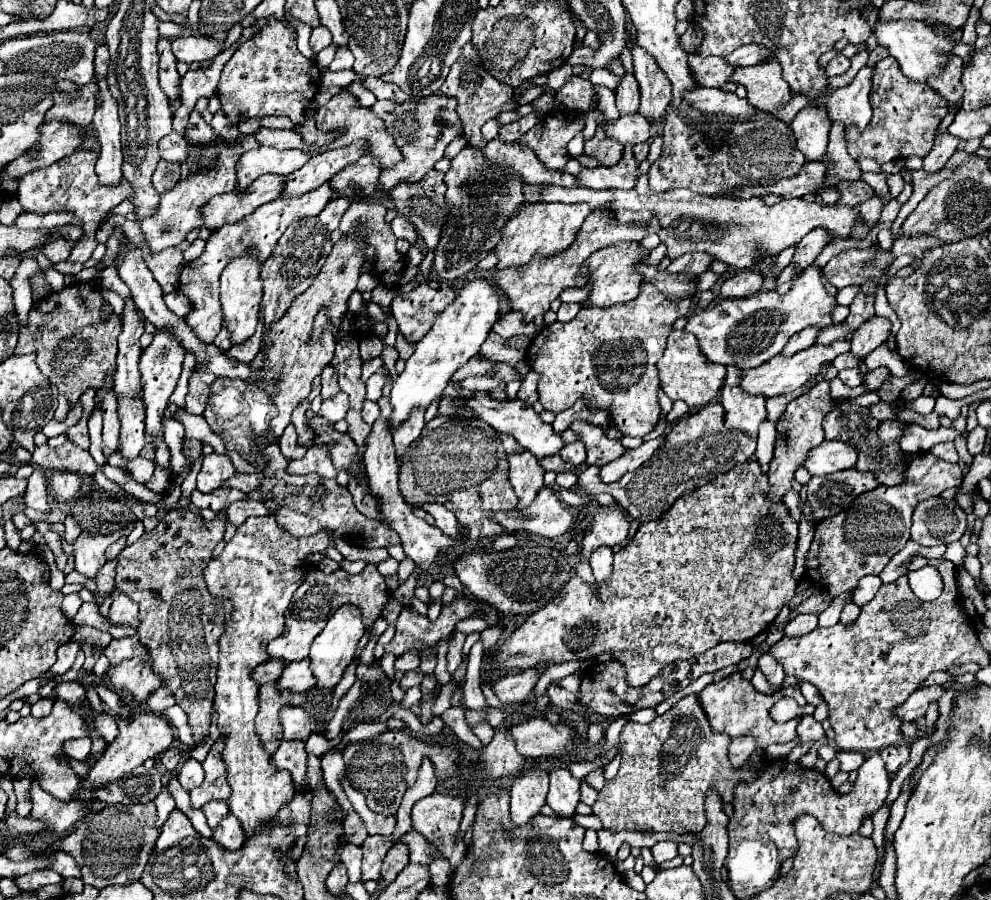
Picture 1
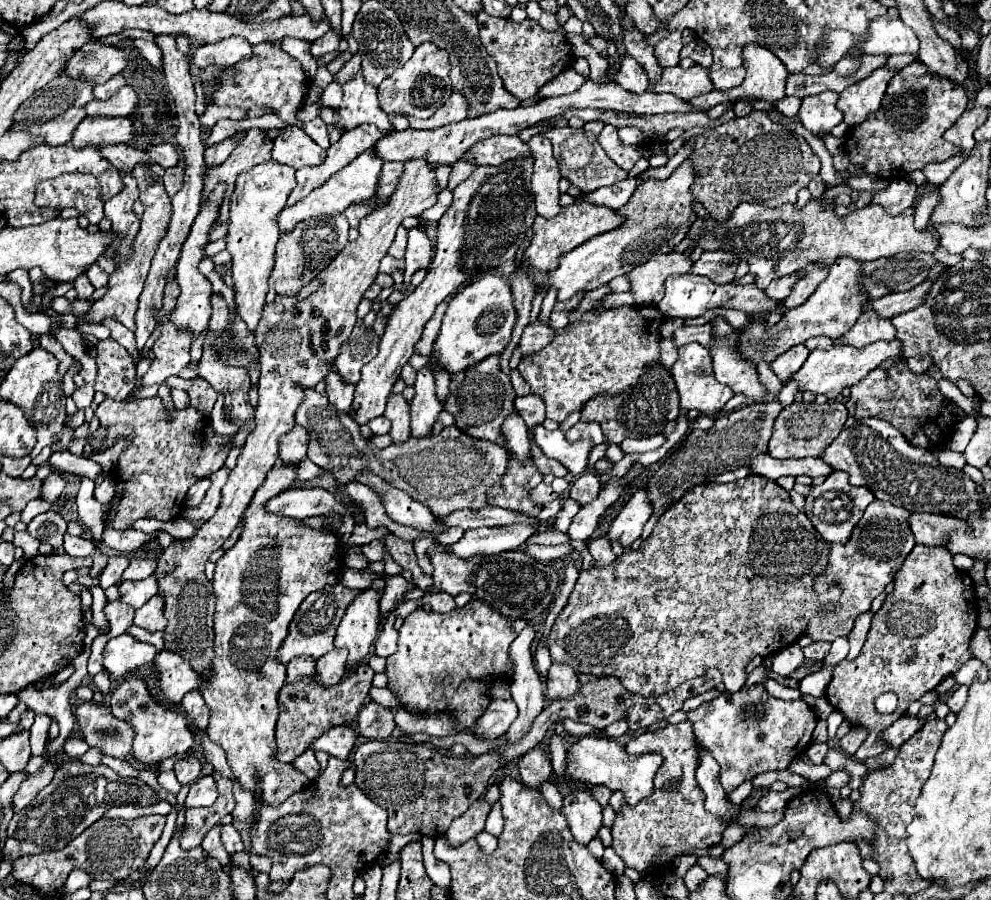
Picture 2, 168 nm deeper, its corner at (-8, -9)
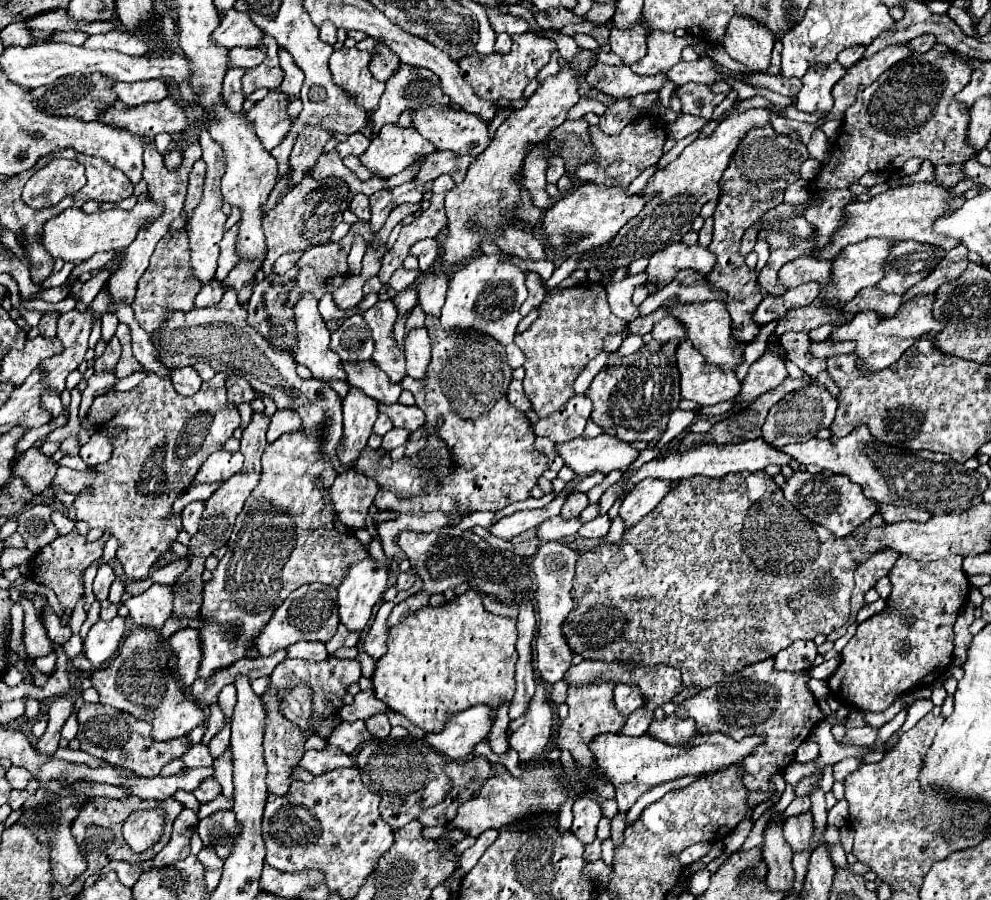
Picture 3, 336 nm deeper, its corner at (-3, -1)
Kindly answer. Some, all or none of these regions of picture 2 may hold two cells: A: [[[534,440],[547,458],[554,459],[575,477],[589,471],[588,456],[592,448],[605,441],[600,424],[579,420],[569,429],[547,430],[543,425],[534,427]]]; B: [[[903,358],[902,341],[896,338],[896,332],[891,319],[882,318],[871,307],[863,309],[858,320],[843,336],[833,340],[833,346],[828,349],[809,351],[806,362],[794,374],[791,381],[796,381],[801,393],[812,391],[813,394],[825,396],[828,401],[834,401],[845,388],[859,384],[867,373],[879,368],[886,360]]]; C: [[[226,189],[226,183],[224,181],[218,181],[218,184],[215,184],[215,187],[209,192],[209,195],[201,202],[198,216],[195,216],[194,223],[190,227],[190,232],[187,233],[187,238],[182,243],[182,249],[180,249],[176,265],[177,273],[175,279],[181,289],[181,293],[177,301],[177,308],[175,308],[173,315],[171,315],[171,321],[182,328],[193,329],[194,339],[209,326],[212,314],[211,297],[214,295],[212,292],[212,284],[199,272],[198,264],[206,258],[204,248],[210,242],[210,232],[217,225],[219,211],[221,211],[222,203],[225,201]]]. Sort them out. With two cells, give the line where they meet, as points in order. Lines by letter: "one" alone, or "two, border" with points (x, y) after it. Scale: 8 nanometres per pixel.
A: two, border (564, 430), (562, 432), (563, 435), (570, 441), (589, 438), (595, 444)
B: two, border (895, 338), (872, 341), (863, 347), (845, 344), (833, 345)
C: one

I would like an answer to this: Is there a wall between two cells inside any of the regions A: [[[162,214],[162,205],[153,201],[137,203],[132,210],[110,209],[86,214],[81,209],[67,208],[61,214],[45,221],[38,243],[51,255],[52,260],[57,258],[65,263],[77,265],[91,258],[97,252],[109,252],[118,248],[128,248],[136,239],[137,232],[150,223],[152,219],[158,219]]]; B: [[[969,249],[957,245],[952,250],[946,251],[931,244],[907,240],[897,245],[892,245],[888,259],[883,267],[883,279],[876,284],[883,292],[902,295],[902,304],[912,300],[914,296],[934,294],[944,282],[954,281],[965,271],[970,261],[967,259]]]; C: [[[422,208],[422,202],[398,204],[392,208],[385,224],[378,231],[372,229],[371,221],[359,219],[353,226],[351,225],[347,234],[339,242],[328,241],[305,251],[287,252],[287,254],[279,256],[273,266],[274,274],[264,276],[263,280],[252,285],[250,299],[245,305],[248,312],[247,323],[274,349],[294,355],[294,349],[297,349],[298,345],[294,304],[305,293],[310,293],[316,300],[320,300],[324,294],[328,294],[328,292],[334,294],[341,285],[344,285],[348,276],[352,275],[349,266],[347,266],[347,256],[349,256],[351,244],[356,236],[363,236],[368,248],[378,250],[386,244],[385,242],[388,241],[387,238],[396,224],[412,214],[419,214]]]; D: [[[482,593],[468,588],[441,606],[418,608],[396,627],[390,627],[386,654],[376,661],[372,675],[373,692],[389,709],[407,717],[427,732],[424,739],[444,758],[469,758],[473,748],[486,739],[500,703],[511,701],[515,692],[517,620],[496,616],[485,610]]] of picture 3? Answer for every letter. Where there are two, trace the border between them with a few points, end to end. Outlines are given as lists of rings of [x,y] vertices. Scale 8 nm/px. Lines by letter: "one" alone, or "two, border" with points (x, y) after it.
A: one
B: two, border (946, 251), (932, 270), (923, 279), (910, 286), (902, 295)
C: two, border (303, 251), (289, 269), (283, 273), (274, 274)
D: two, border (495, 710), (487, 703), (477, 703), (462, 711), (455, 712), (440, 731), (427, 733)

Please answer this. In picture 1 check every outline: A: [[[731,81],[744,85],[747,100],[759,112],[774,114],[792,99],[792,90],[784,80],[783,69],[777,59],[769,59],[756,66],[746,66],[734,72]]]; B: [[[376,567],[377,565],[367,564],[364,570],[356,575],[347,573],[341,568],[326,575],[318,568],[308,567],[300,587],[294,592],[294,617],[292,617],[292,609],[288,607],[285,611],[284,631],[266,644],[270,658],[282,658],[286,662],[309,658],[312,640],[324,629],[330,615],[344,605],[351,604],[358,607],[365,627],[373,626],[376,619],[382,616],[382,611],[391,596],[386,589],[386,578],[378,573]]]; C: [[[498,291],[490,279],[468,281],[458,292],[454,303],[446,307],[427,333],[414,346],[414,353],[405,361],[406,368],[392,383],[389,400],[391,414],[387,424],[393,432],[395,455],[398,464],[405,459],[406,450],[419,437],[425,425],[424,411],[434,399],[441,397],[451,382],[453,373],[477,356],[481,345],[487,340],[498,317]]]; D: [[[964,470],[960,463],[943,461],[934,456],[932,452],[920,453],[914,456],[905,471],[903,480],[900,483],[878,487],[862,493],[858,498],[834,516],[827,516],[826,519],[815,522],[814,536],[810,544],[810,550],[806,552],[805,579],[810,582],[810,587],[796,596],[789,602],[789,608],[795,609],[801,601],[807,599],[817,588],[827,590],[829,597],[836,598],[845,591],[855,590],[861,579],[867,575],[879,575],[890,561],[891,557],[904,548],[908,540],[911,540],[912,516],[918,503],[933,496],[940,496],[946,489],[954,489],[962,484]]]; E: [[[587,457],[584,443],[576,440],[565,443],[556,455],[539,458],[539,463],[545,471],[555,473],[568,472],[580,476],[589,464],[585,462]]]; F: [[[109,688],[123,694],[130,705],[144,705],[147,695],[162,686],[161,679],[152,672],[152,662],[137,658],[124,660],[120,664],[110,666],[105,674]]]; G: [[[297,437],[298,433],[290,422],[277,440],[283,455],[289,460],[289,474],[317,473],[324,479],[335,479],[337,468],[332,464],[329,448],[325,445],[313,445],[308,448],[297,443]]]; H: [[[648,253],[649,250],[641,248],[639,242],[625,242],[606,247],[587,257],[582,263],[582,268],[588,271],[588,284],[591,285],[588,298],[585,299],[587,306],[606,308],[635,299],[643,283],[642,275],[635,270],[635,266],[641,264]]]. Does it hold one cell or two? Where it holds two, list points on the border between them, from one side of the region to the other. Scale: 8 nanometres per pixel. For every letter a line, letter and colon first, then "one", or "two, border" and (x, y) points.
A: one
B: one
C: two, border (423, 412), (417, 409), (392, 431)
D: one
E: two, border (556, 454), (568, 463), (575, 465), (585, 462)
F: one
G: two, border (309, 448), (300, 458), (289, 460)
H: one

